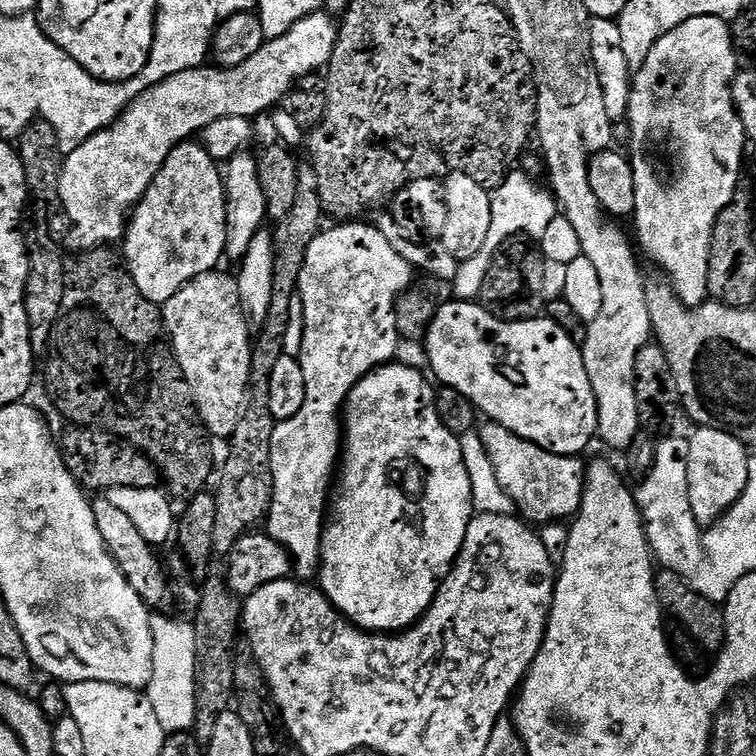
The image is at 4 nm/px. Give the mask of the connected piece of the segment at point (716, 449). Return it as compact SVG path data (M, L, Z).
M697 427L688 440L688 497L690 510L701 526L711 526L733 508L746 490L749 449L738 438L717 428Z

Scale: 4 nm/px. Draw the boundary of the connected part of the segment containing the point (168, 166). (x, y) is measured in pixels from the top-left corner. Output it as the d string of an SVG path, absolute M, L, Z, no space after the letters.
M199 142L179 144L170 154L170 158L166 158L162 170L158 170L154 182L150 182L146 194L131 213L124 233L122 256L126 261L128 273L134 278L134 286L142 290L147 300L163 306L167 300L174 298L174 294L178 294L178 290L182 290L182 286L213 271L219 265L216 263L225 259L227 240L224 177L217 161L212 160Z

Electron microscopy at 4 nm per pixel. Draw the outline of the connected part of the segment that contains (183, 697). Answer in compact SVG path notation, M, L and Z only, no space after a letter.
M155 613L151 615L151 633L154 634L154 671L151 682L148 684L146 694L150 698L154 714L166 734L191 731L196 721L196 632L195 627L188 621L182 622L168 616L168 614Z

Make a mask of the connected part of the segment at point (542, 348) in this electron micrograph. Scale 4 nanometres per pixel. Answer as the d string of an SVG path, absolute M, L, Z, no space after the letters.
M452 298L447 302L441 303L440 309L436 311L434 318L430 322L428 334L424 337L422 345L428 352L428 368L431 375L433 377L436 375L441 380L439 383L443 387L458 390L458 394L466 394L466 398L470 398L470 402L481 417L487 418L493 424L506 426L506 430L518 434L518 438L526 438L526 442L534 442L538 446L542 446L559 456L574 457L584 454L580 452L587 450L588 443L592 439L594 441L597 439L598 410L596 409L594 390L590 386L590 378L586 374L582 348L575 345L571 341L570 334L562 326L555 324L554 321L547 318L537 318L535 320L499 320L495 314L484 307L483 303Z

